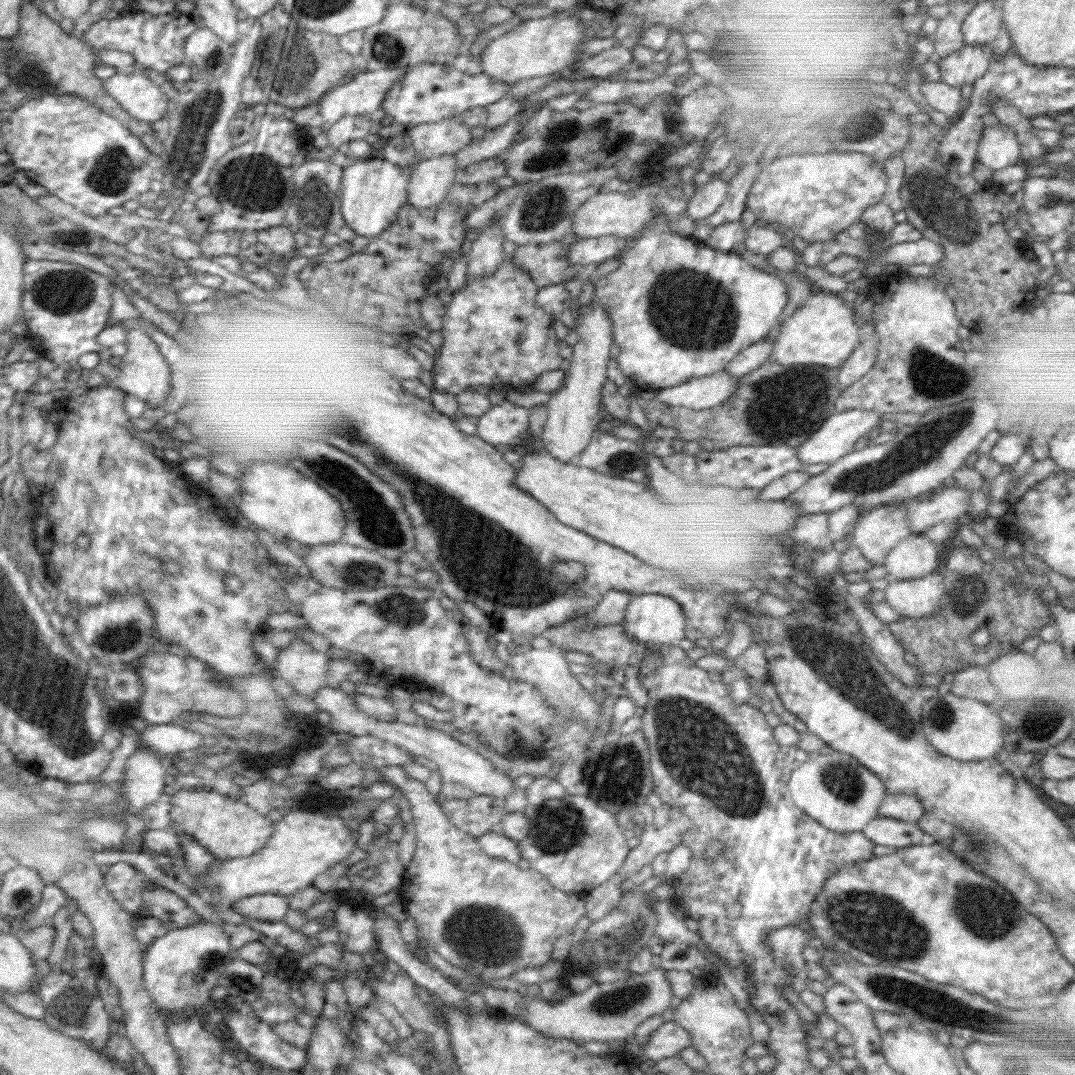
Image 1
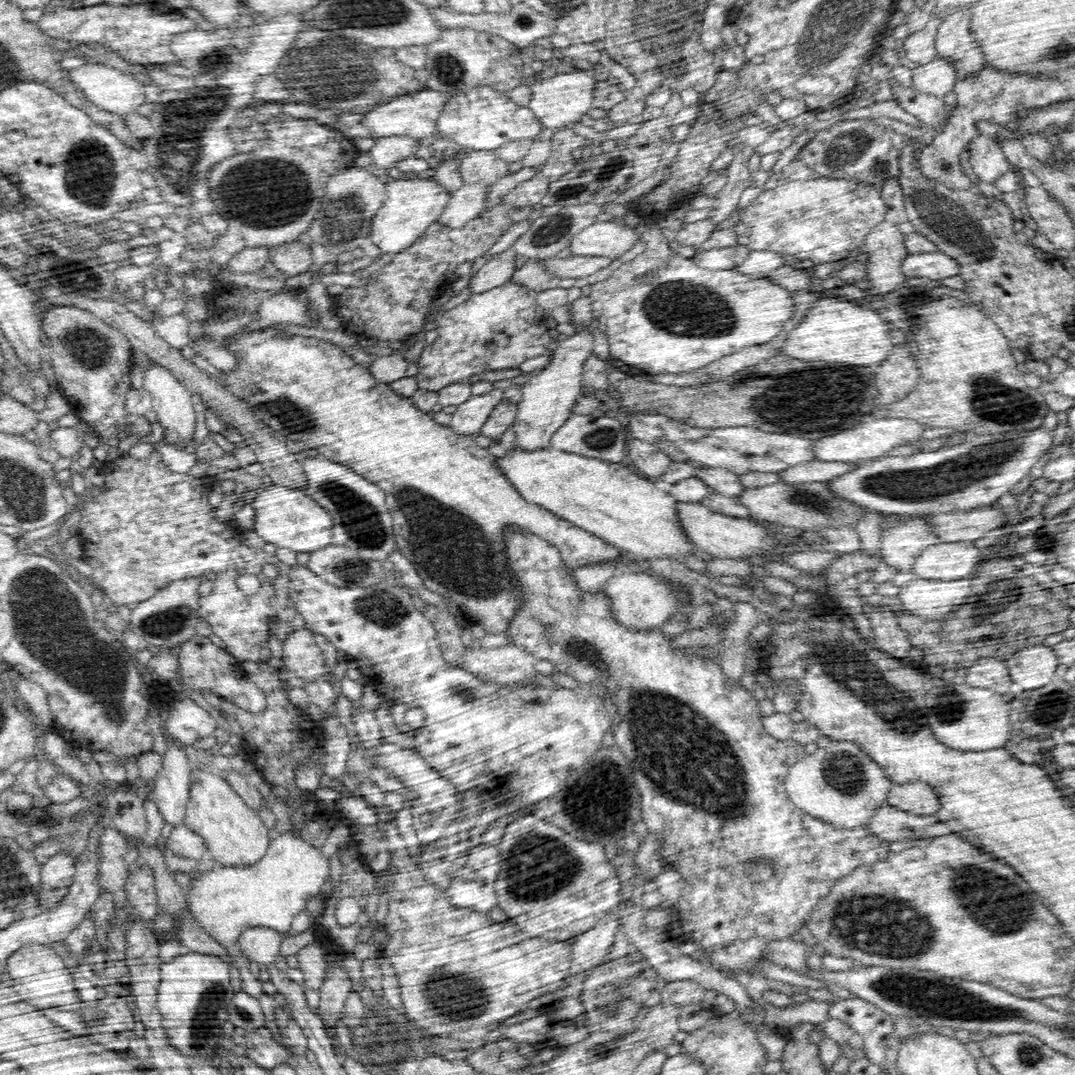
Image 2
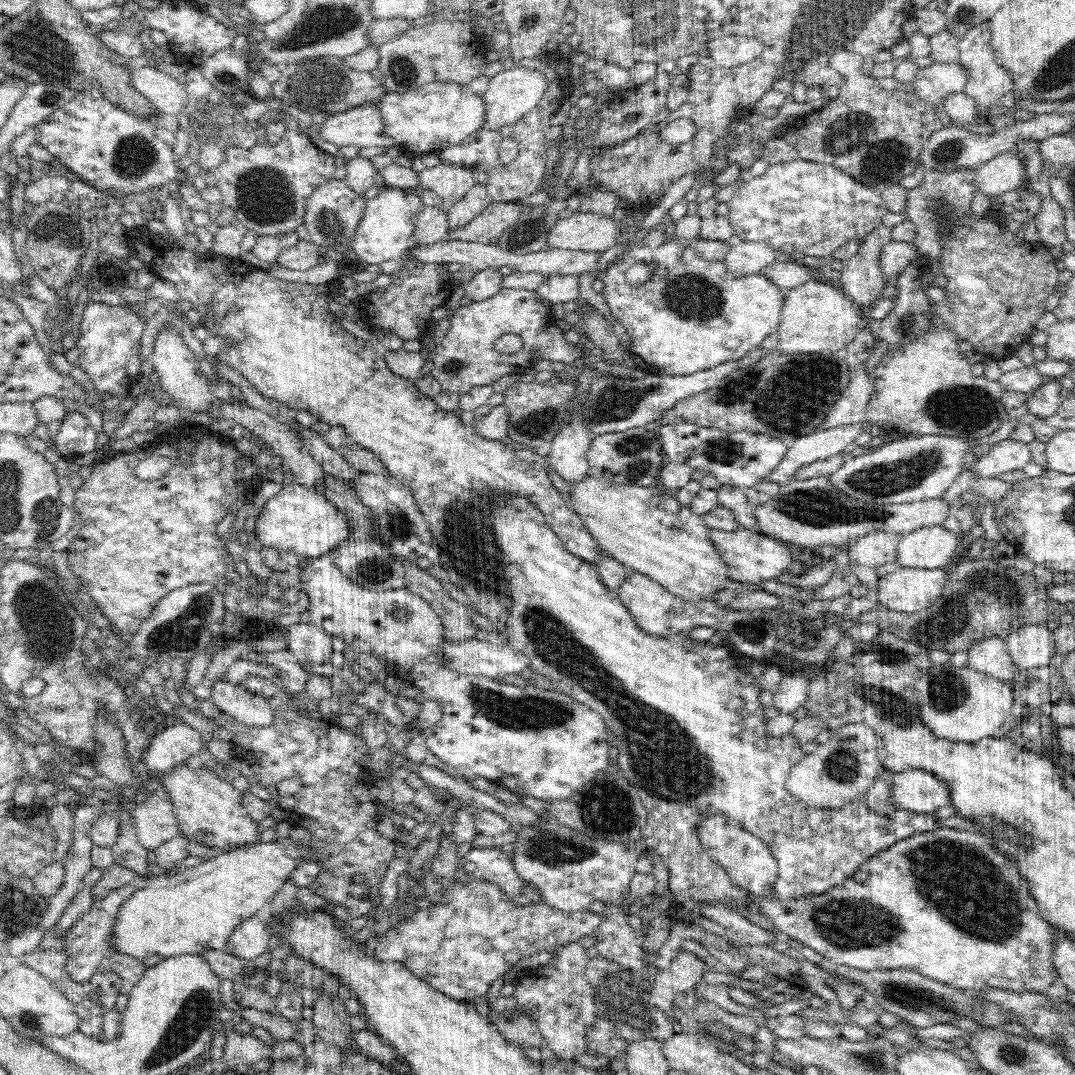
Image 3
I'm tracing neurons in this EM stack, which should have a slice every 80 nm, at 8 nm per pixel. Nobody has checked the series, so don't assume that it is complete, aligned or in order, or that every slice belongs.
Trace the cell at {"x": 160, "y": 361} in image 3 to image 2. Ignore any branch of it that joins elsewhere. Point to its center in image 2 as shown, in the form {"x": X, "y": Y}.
{"x": 172, "y": 403}

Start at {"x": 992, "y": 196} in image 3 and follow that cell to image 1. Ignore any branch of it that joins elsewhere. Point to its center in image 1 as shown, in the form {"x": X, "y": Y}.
{"x": 999, "y": 148}

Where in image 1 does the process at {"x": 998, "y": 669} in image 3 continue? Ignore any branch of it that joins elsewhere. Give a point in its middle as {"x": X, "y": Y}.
{"x": 976, "y": 683}

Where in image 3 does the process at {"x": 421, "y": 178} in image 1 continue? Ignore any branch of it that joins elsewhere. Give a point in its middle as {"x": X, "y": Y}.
{"x": 432, "y": 226}

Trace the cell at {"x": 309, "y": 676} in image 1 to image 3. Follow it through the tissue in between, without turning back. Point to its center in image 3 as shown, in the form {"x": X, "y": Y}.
{"x": 310, "y": 645}

